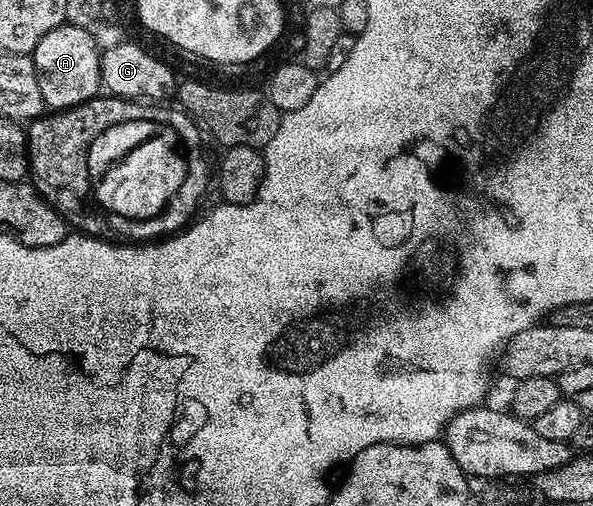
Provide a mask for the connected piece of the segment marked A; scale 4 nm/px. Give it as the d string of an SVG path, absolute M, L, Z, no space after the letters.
M64 23L49 31L49 35L45 35L41 43L37 43L33 54L44 106L51 111L68 109L96 96L100 92L103 79L99 66L100 56L100 42L89 30Z

